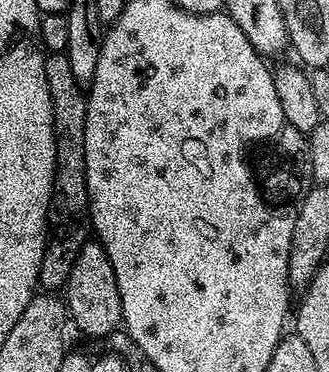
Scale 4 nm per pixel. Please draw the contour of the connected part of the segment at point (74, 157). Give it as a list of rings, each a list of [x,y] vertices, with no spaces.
[[[46,54],[44,64],[44,80],[48,80],[48,96],[52,100],[52,124],[54,125],[54,191],[50,194],[50,212],[48,215],[48,241],[44,260],[40,264],[38,284],[43,291],[58,292],[65,287],[68,276],[72,272],[72,264],[76,264],[76,256],[82,245],[92,234],[90,225],[90,197],[86,183],[86,157],[84,156],[84,124],[86,123],[86,94],[80,84],[76,84],[76,76],[72,76],[72,67],[68,64],[68,56]]]

